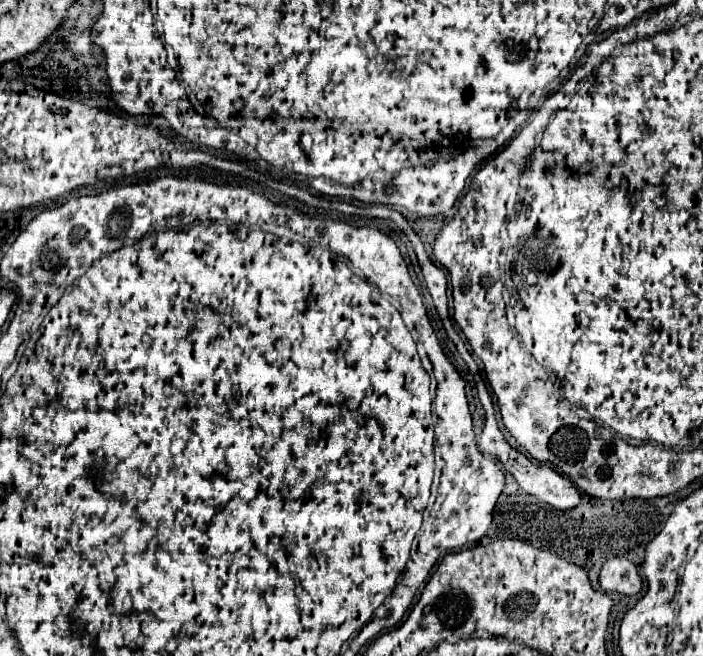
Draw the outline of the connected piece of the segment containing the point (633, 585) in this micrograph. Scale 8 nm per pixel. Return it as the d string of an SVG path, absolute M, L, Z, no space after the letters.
M615 557L615 559L609 559L601 569L599 587L607 593L617 591L623 595L637 595L643 587L643 581L637 567L629 559Z

